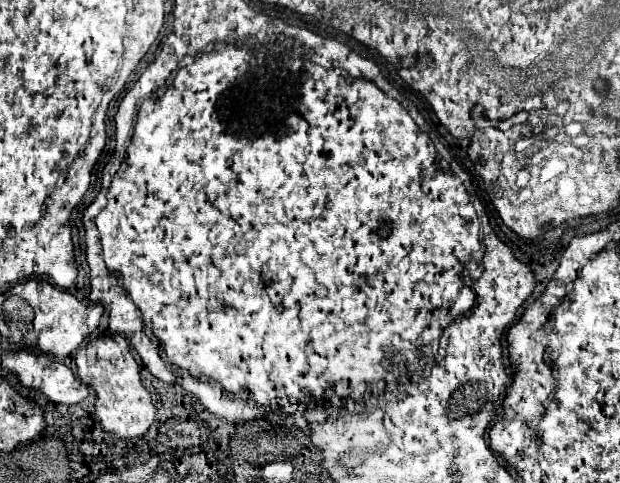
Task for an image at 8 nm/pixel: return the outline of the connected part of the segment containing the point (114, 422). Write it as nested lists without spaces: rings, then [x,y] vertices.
[[[122,335],[100,337],[78,349],[74,359],[78,365],[80,381],[96,391],[94,419],[98,421],[102,431],[112,433],[120,439],[130,439],[146,433],[154,423],[156,407],[150,401],[150,393],[140,383],[140,367],[128,349],[128,341]]]

